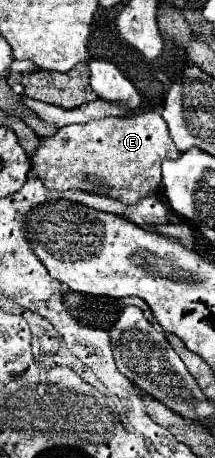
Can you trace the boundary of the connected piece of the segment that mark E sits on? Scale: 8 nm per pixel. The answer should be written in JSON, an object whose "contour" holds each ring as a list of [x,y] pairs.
{"contour":[[[158,111],[136,113],[128,117],[106,117],[94,119],[88,123],[66,125],[58,129],[50,137],[40,137],[40,145],[34,155],[30,155],[32,169],[38,173],[38,179],[52,191],[68,191],[68,189],[82,189],[88,193],[106,195],[112,199],[122,201],[124,205],[136,205],[144,197],[152,197],[160,189],[160,163],[164,159],[178,159],[180,151],[172,145],[168,137],[168,127]]]}

